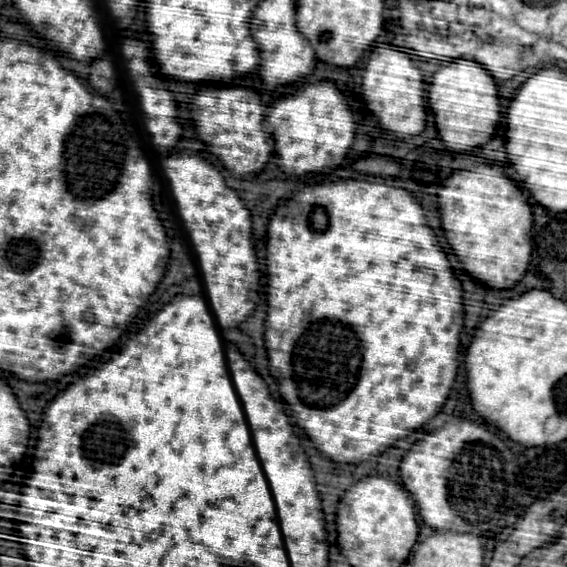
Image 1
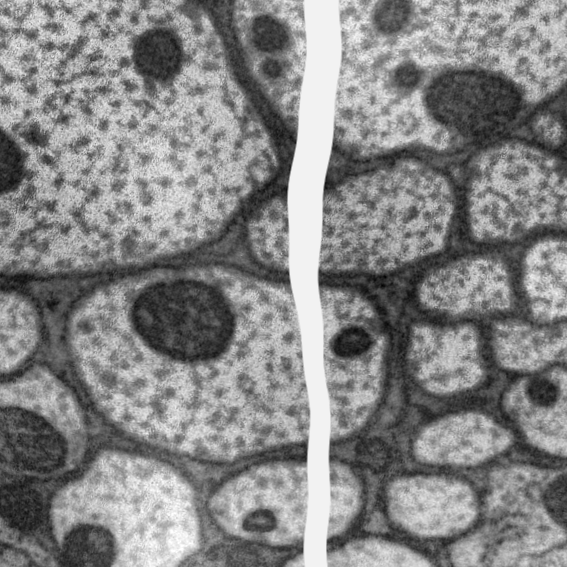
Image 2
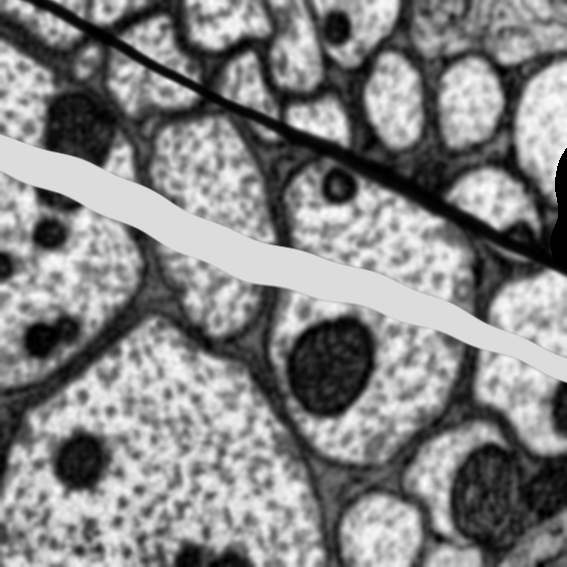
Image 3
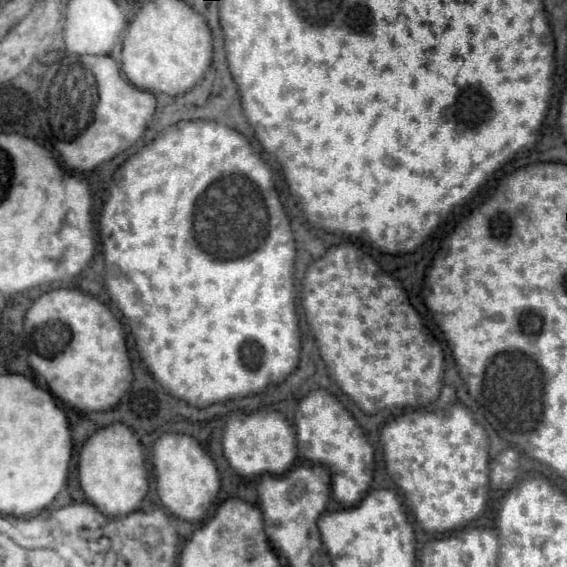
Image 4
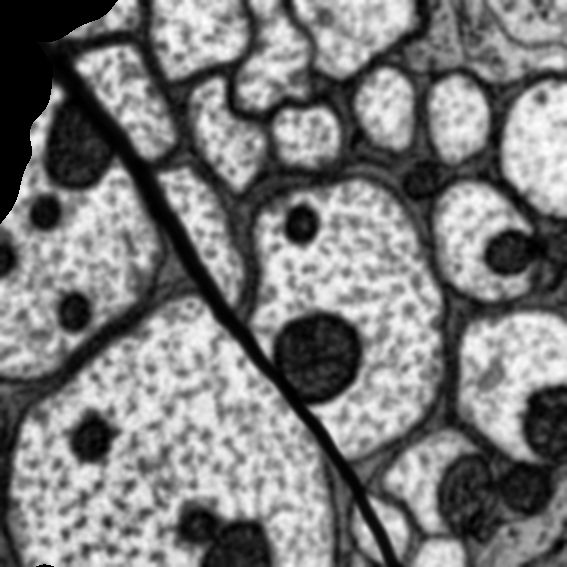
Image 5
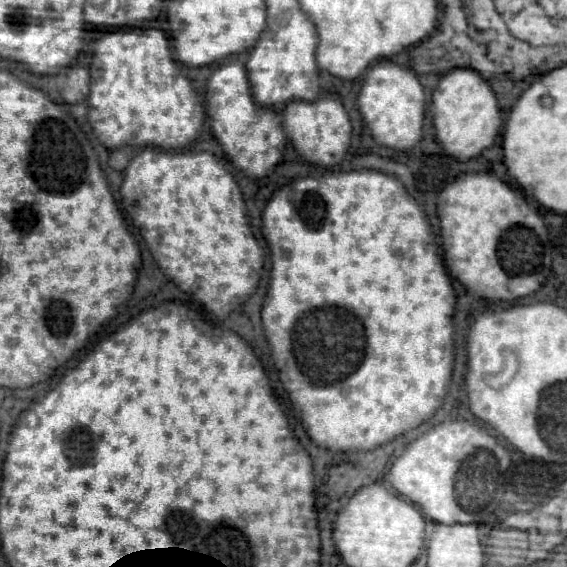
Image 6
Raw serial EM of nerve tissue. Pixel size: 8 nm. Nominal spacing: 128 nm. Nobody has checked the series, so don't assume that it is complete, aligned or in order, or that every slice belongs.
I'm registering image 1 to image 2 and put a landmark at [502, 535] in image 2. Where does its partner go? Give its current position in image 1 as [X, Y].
[476, 37]

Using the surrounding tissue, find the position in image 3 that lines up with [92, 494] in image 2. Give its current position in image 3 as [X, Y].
[529, 407]

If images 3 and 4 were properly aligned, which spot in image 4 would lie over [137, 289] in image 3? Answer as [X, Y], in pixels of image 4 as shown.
[427, 277]

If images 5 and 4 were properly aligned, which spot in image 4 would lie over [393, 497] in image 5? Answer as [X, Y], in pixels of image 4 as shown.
[146, 90]

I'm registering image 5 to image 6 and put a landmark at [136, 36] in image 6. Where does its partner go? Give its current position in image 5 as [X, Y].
[111, 53]

